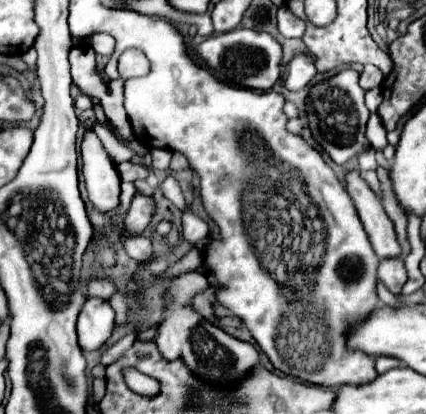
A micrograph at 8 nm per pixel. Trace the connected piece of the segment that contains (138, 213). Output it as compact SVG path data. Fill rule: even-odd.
M136 195L130 203L124 227L130 235L138 235L144 233L144 229L150 225L152 217L156 213L156 201L154 197L146 197L146 195Z

